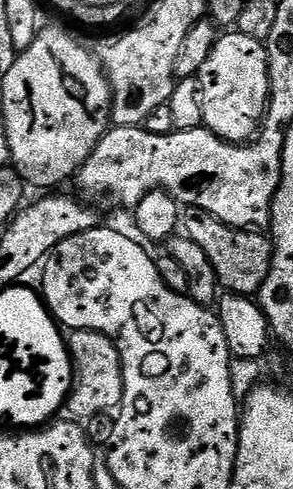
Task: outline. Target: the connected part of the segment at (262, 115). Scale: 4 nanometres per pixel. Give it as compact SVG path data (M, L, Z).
M237 33L223 34L196 78L202 86L202 122L206 130L229 143L251 142L266 118L270 101L270 70L263 40Z

